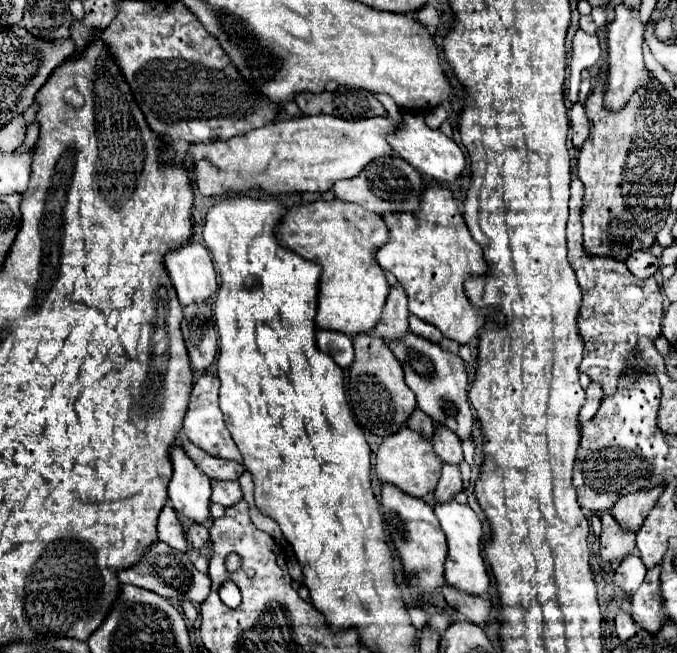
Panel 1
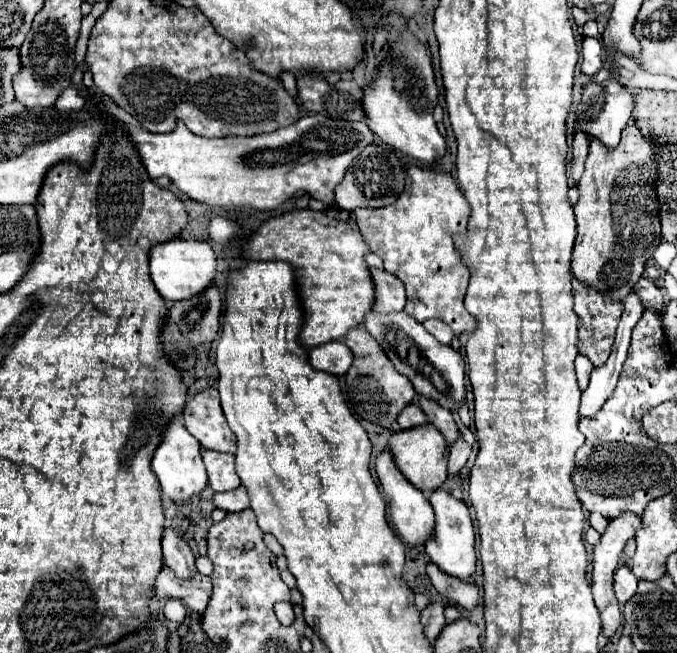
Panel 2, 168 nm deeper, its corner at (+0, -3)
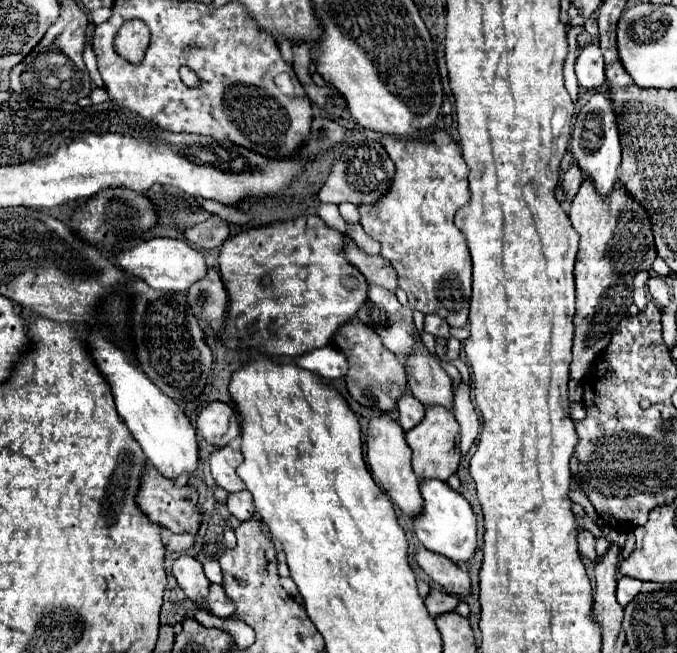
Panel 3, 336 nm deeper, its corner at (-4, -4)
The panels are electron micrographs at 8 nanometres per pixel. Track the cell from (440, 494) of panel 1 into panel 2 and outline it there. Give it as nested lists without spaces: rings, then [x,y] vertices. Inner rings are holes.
[[[460,435],[458,439],[456,439],[456,443],[450,447],[450,461],[448,461],[448,473],[450,475],[456,475],[462,467],[464,467],[464,463],[468,461],[468,457],[470,457],[470,445],[464,441],[464,437]]]

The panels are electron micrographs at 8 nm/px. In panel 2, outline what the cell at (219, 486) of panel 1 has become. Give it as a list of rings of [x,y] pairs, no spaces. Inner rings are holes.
[[[238,487],[238,489],[226,491],[226,493],[214,493],[214,505],[218,509],[224,509],[226,513],[236,513],[236,511],[246,509],[250,505],[250,501],[248,501],[246,489]]]

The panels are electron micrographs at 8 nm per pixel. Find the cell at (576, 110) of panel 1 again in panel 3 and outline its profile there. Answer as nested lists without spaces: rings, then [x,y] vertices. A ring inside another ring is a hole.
[[[574,162],[574,164],[570,166],[570,170],[568,170],[568,172],[564,174],[564,178],[562,178],[562,190],[564,190],[564,194],[566,194],[568,200],[572,200],[572,198],[576,196],[576,192],[578,192],[578,188],[580,188],[582,180],[584,180],[582,170],[580,170],[580,166]]]

